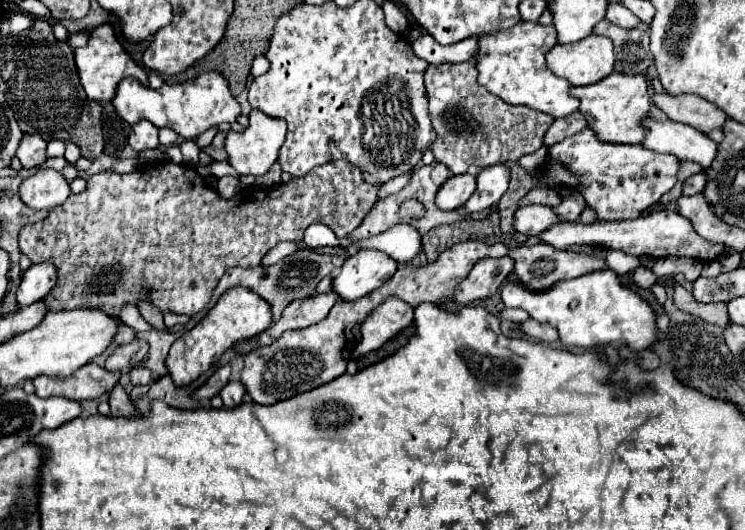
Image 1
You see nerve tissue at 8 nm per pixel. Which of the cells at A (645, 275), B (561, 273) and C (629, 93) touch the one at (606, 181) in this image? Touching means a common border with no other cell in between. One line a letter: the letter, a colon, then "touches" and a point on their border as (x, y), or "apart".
A: apart
B: apart
C: touches (605, 141)

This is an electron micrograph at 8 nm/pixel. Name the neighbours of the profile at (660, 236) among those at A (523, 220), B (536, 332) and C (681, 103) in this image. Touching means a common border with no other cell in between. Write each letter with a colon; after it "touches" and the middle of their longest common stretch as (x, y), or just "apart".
A: touches (549, 227)
B: apart
C: apart

